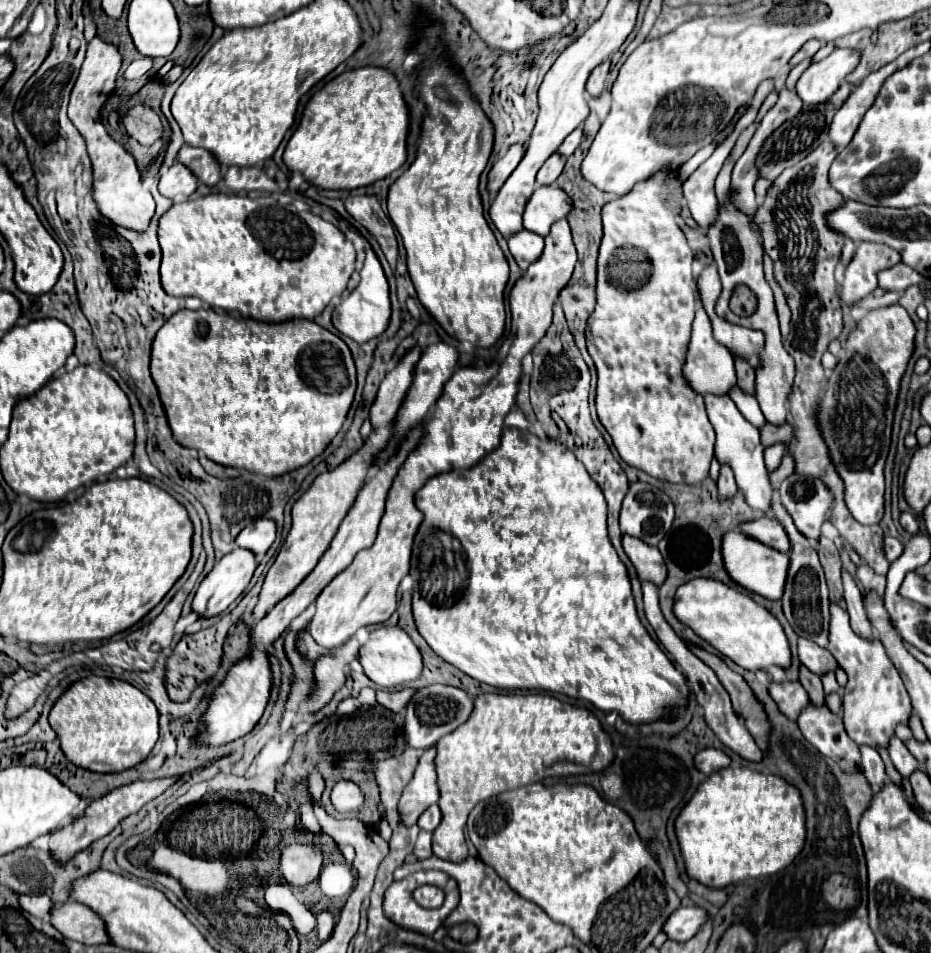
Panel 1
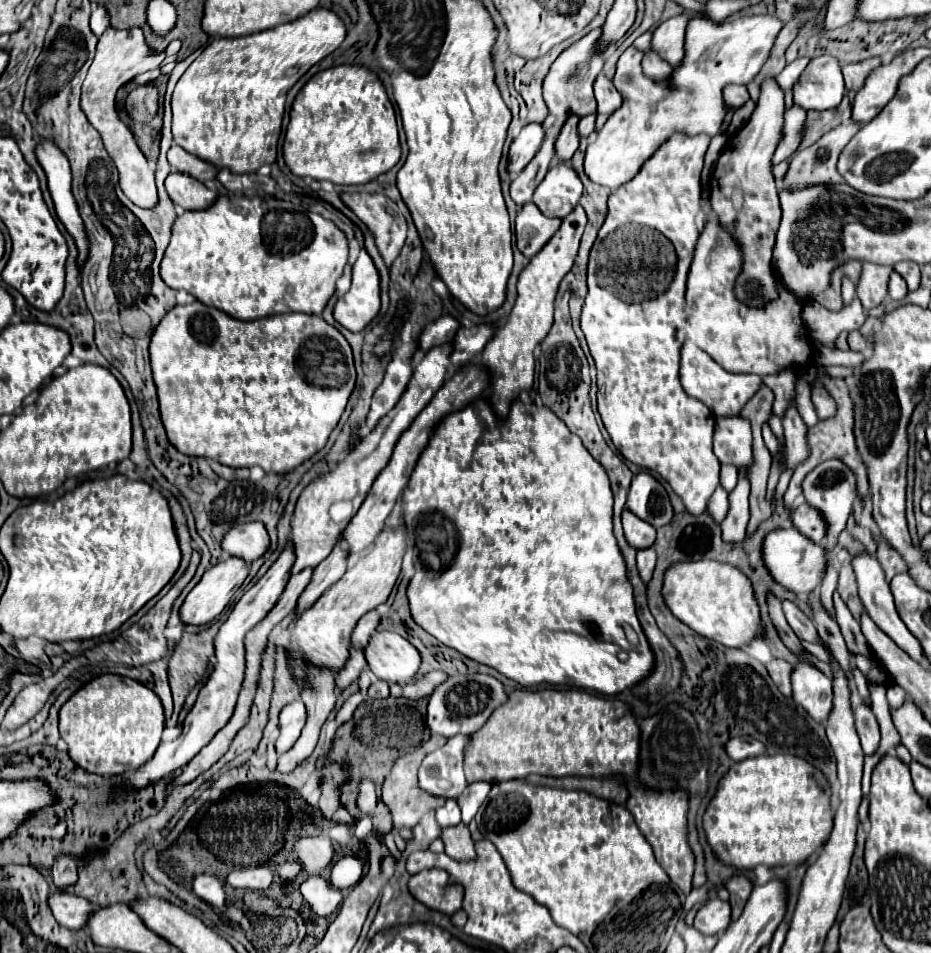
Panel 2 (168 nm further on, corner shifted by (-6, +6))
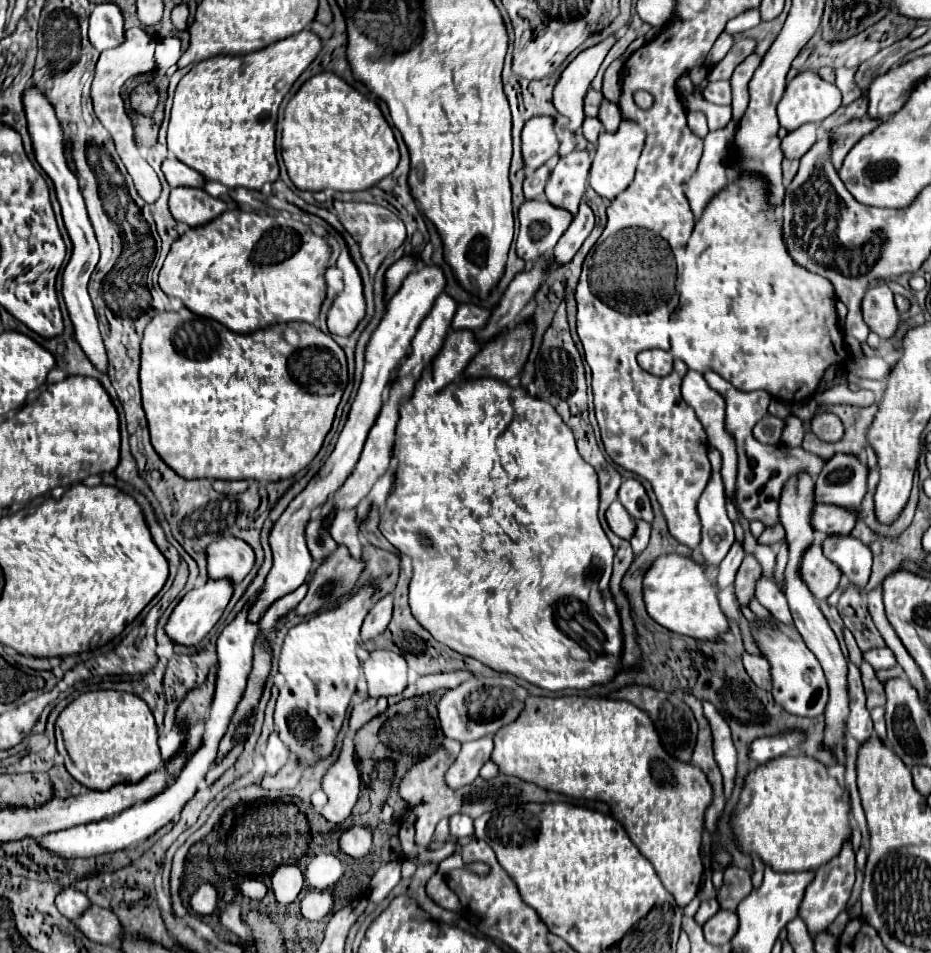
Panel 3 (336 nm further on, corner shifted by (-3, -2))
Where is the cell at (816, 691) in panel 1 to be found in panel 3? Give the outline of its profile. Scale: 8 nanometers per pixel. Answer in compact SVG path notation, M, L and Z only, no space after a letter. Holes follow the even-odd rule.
M745 554L737 576L735 576L735 594L741 606L749 606L751 600L755 598L755 586L761 578L761 564L753 554Z

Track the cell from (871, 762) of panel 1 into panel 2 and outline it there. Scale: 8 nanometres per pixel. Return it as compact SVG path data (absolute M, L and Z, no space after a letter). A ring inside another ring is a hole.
M860 702L854 708L856 714L856 730L860 736L860 744L864 754L874 754L878 744L880 744L880 728L878 728L878 720L870 708L870 704Z

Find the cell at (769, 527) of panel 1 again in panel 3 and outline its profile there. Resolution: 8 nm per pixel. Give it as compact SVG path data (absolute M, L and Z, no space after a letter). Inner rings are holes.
M827 504L815 506L811 514L811 526L815 532L823 532L827 536L845 536L853 530L857 522L857 514L845 508L833 508Z

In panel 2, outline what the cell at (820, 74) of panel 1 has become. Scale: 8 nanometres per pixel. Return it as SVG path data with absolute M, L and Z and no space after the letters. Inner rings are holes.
M832 56L812 58L792 88L792 100L804 110L830 110L844 98L840 64Z

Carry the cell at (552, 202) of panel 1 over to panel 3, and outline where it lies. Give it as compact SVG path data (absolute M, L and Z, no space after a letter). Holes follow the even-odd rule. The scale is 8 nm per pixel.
M571 152L559 158L545 186L547 202L575 214L585 192L589 166L589 152Z

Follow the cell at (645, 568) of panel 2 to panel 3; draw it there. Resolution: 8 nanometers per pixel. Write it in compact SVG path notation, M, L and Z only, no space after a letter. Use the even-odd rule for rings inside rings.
M637 522L637 532L631 538L631 548L633 548L633 554L635 556L639 556L647 548L649 534L651 534L651 526L647 522Z

